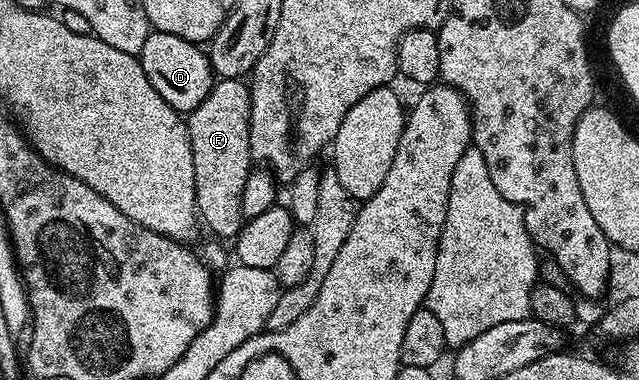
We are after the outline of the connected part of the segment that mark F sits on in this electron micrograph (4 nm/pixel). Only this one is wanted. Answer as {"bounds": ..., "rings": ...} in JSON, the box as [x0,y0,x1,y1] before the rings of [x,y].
{"bounds":[188,79,252,239],"rings":[[[218,79],[208,91],[204,103],[188,115],[192,167],[194,168],[194,203],[203,226],[207,225],[218,237],[233,239],[244,224],[242,200],[244,183],[252,168],[250,156],[250,86],[242,79]]]}

